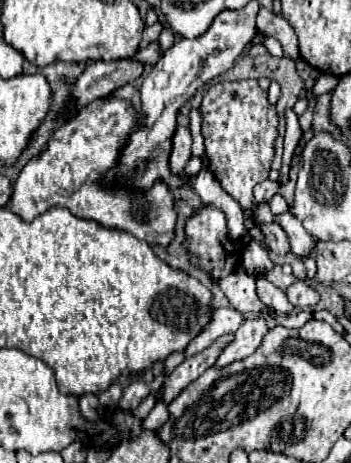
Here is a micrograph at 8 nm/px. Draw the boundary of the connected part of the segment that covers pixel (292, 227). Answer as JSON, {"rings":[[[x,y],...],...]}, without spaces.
{"rings":[[[283,212],[275,216],[275,222],[285,230],[289,242],[291,242],[291,252],[299,258],[303,258],[305,254],[313,254],[313,248],[317,244],[317,240],[313,240],[311,234],[305,232],[303,224],[291,214],[291,212]]]}

